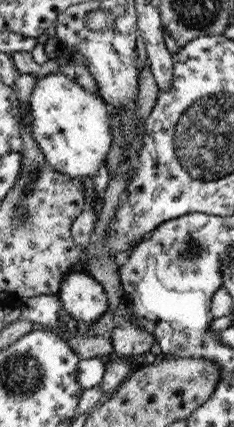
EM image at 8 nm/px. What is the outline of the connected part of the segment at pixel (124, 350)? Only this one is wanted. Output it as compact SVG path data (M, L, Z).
M131 320L114 327L110 333L110 339L114 356L133 358L150 352L149 349L156 342L152 332L140 329L140 326L131 322Z

